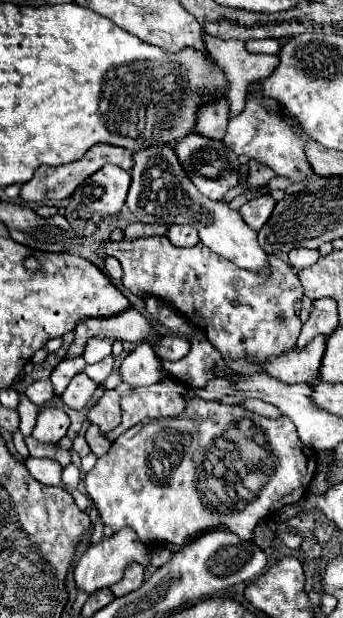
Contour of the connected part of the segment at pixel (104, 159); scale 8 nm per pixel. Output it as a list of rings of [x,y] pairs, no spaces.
[[[95,145],[95,149],[89,149],[85,153],[83,159],[79,161],[73,161],[73,163],[67,163],[67,165],[59,165],[59,167],[39,167],[33,175],[31,181],[27,181],[23,187],[21,187],[21,197],[23,201],[35,201],[35,203],[43,203],[45,201],[59,201],[59,199],[67,199],[71,197],[71,193],[87,179],[91,177],[91,173],[99,171],[105,163],[111,163],[111,165],[119,165],[121,169],[125,171],[131,171],[133,167],[133,153],[131,151],[123,151],[121,147],[113,147],[113,145]]]

